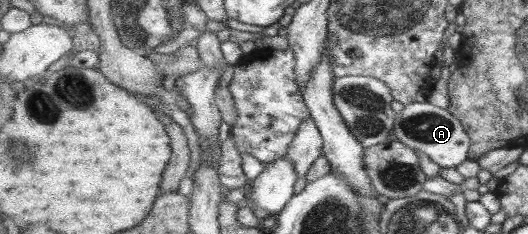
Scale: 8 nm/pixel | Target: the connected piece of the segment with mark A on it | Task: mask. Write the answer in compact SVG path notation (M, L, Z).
M428 101L404 105L403 110L397 115L393 134L397 141L409 145L415 151L424 152L443 168L456 169L470 158L472 139L465 131L462 120L449 109L439 108Z

